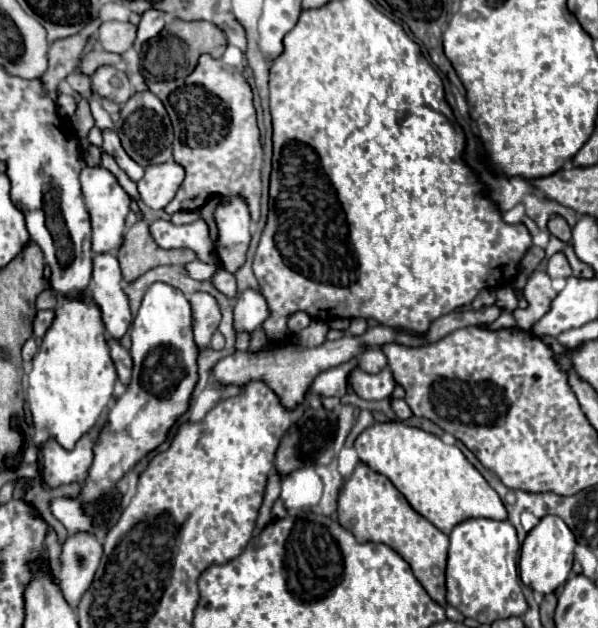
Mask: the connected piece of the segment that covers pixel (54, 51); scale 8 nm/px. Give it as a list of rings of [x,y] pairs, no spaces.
[[[95,18],[79,34],[63,38],[63,40],[57,40],[57,42],[53,42],[49,46],[49,70],[41,76],[41,80],[43,80],[43,86],[47,88],[47,92],[53,98],[57,96],[55,94],[57,84],[61,80],[65,80],[65,76],[71,74],[79,66],[83,48],[87,44],[87,40],[93,36],[93,32],[97,30],[99,24],[101,24],[101,20]]]

